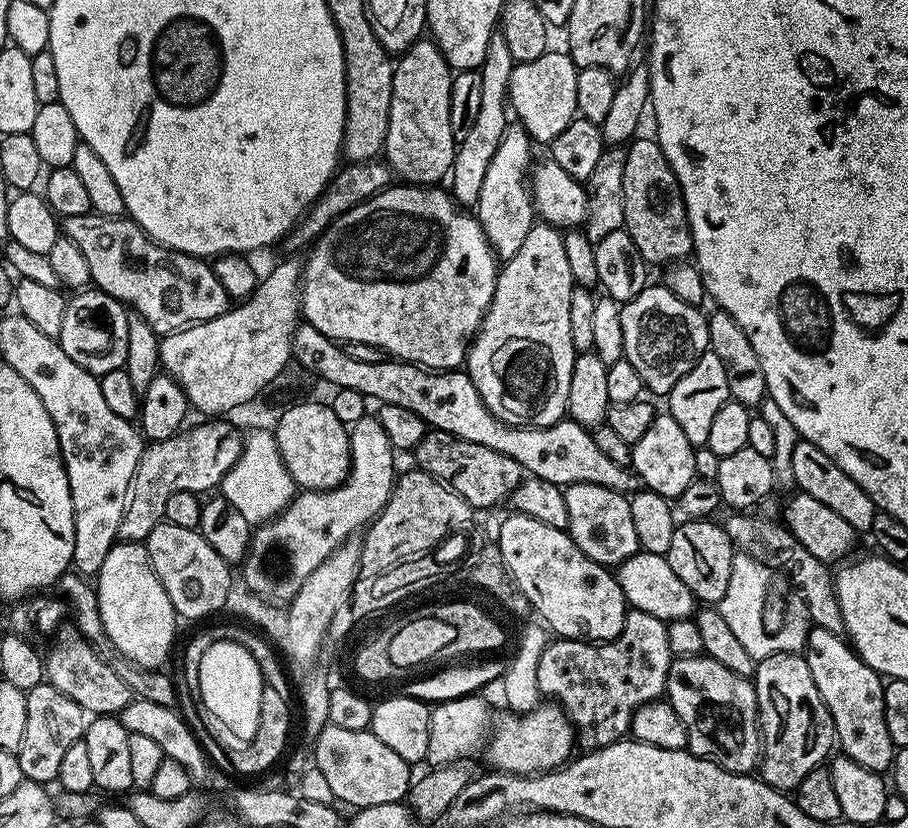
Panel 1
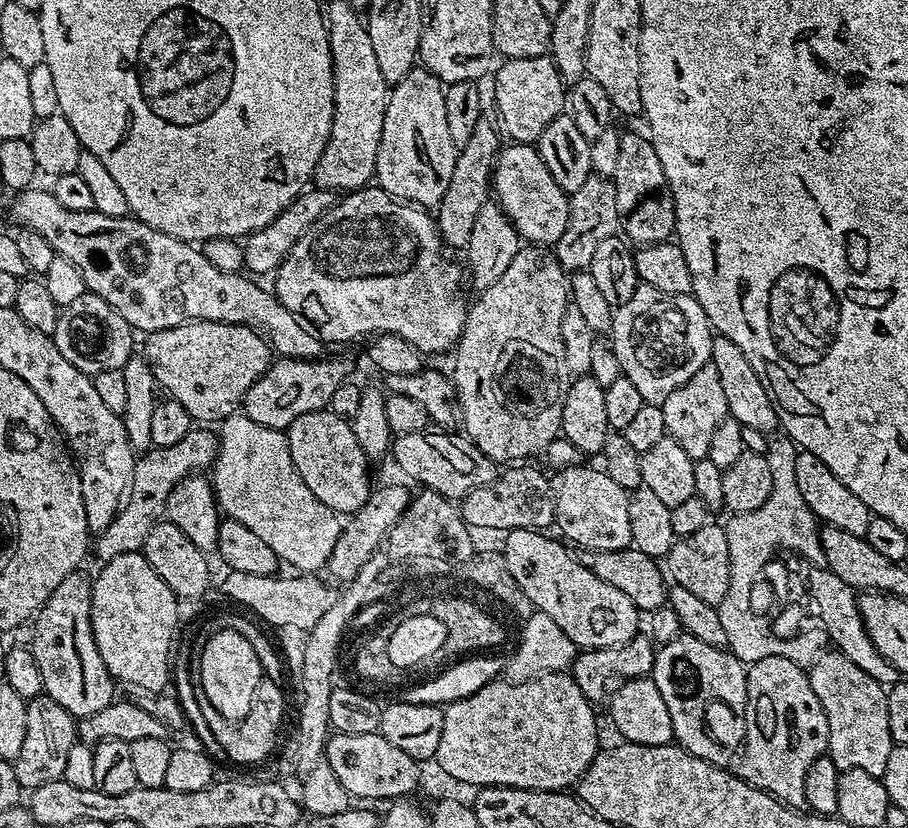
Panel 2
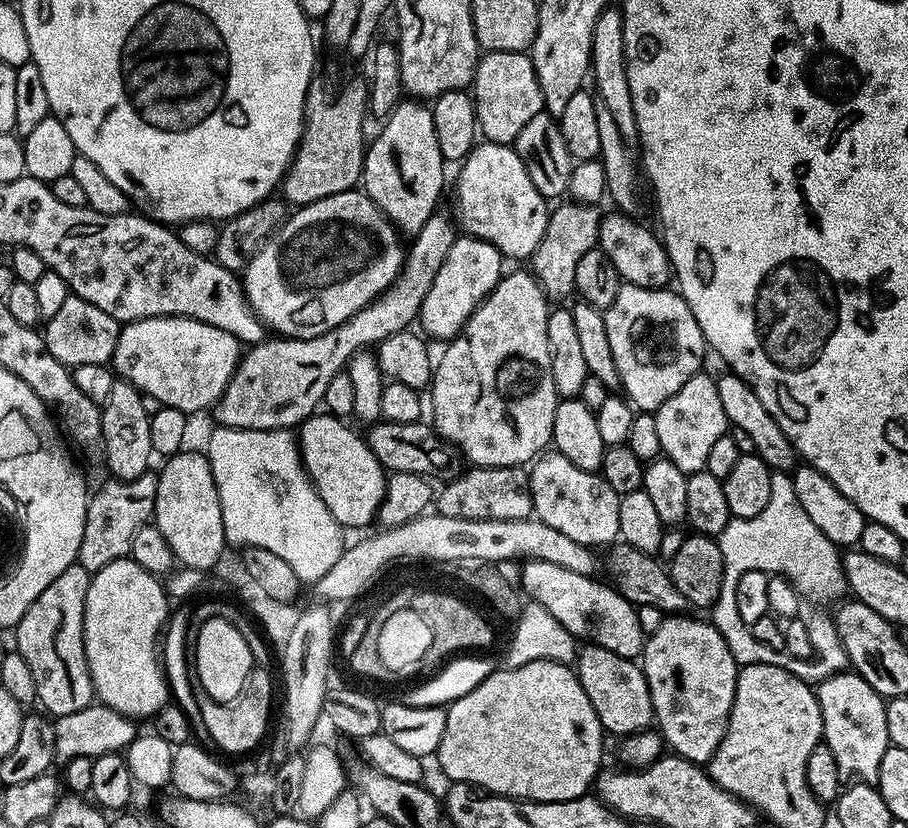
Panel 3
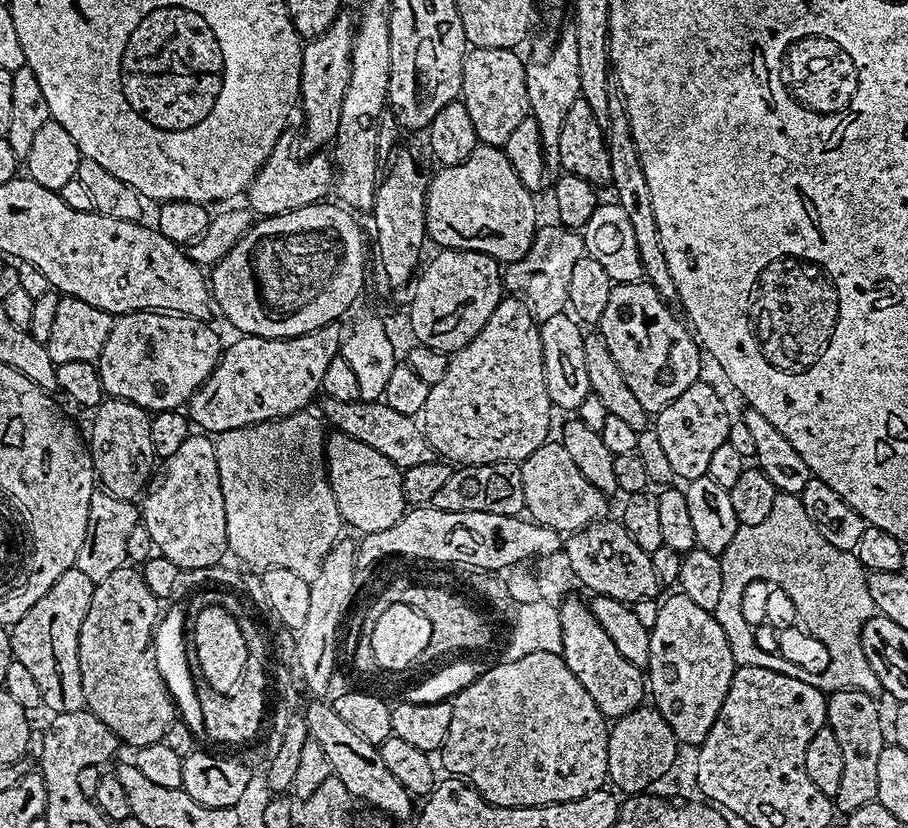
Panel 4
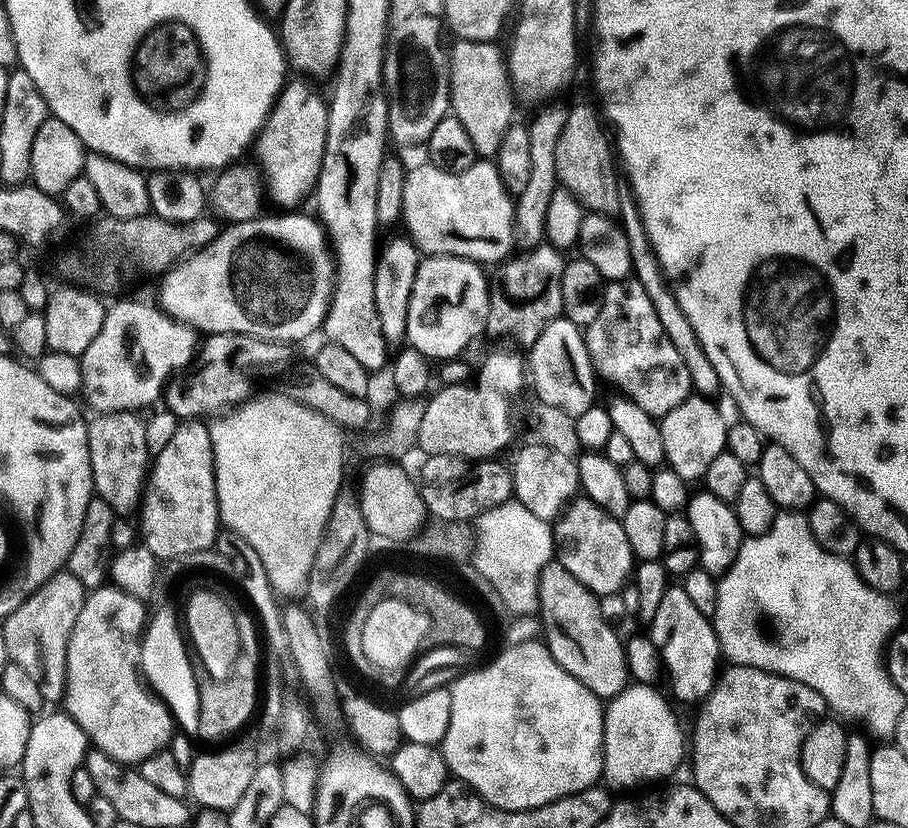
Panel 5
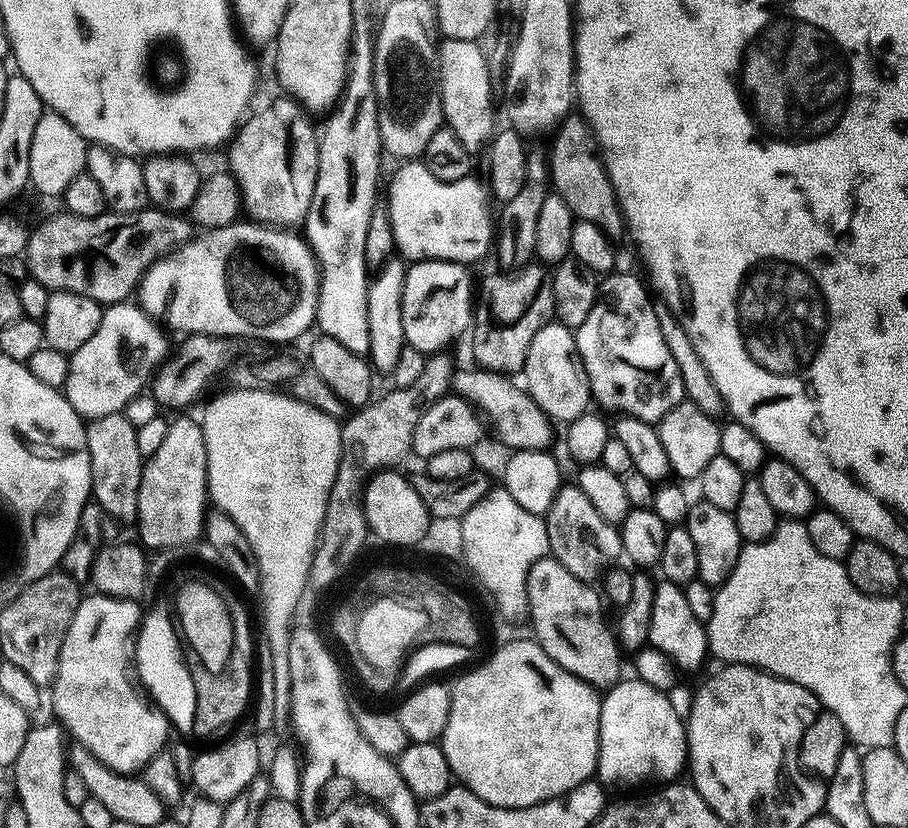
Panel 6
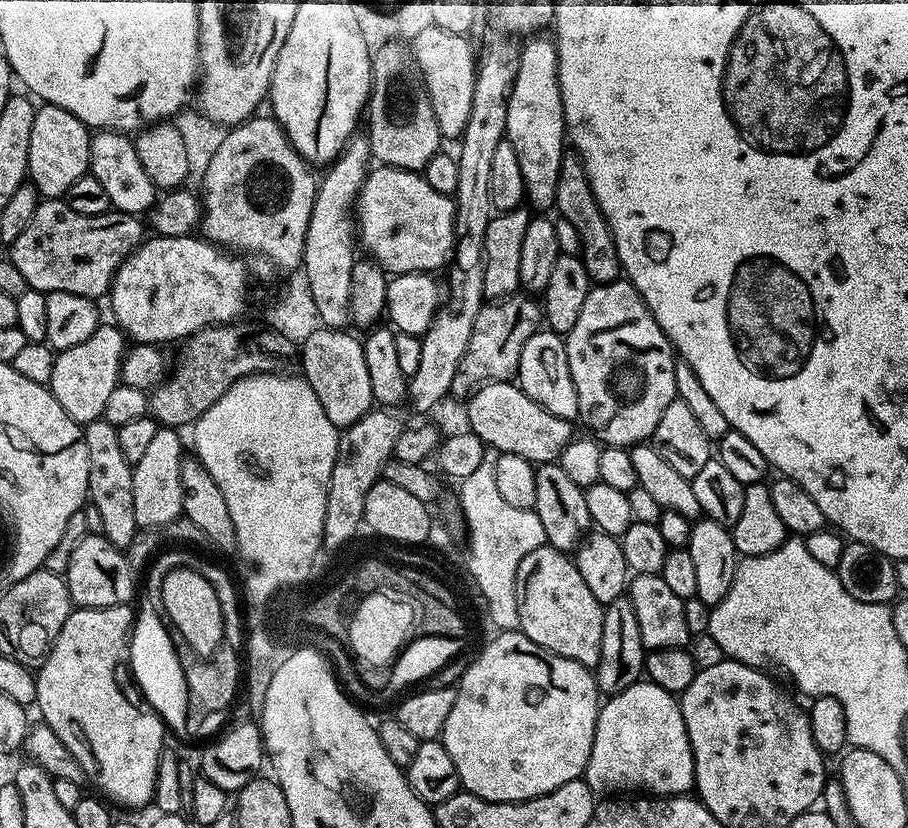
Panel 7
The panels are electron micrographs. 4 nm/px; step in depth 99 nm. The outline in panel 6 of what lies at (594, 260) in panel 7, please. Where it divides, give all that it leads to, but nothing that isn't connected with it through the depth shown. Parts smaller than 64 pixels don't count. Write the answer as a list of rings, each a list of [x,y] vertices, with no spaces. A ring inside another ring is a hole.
[[[569,114],[560,121],[552,137],[552,153],[547,153],[546,163],[555,195],[566,202],[577,221],[593,223],[597,232],[602,232],[609,238],[623,237],[626,232],[624,215],[620,213],[616,192],[612,189],[601,153],[596,146],[596,137],[588,123],[579,114]]]

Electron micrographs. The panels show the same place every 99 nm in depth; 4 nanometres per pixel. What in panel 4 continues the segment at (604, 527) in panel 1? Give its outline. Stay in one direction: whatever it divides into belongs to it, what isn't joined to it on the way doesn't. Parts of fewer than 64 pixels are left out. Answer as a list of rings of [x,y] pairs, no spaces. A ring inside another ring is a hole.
[[[549,442],[543,444],[534,454],[530,454],[520,464],[522,490],[524,491],[524,507],[527,515],[538,524],[544,524],[561,534],[571,534],[584,528],[587,524],[595,524],[605,515],[608,508],[605,493],[600,492],[586,478],[582,478],[582,470],[574,466],[570,454],[563,443]]]

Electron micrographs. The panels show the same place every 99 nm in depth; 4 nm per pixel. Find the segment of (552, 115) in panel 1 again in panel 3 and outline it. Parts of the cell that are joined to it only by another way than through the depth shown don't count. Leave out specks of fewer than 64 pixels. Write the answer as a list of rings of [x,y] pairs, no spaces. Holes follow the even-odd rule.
[[[484,52],[474,81],[476,123],[485,141],[511,145],[538,113],[545,111],[538,74],[528,52]]]

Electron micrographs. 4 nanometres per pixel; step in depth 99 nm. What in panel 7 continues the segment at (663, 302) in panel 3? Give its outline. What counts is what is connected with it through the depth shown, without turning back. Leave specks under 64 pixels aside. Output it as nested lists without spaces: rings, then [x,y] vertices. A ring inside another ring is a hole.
[[[627,278],[609,280],[588,291],[574,330],[566,334],[566,354],[578,394],[579,419],[605,445],[631,446],[647,441],[666,406],[677,399],[673,346]]]

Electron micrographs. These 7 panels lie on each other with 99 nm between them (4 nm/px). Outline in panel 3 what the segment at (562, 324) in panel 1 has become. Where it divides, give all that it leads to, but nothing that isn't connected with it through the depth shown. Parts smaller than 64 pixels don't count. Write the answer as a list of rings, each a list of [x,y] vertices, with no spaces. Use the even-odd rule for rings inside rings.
[[[531,271],[510,272],[501,275],[496,289],[477,306],[464,329],[438,356],[430,385],[430,416],[432,412],[437,433],[459,449],[465,461],[473,460],[473,465],[482,468],[531,465],[552,444],[558,403],[548,337],[549,297]]]

